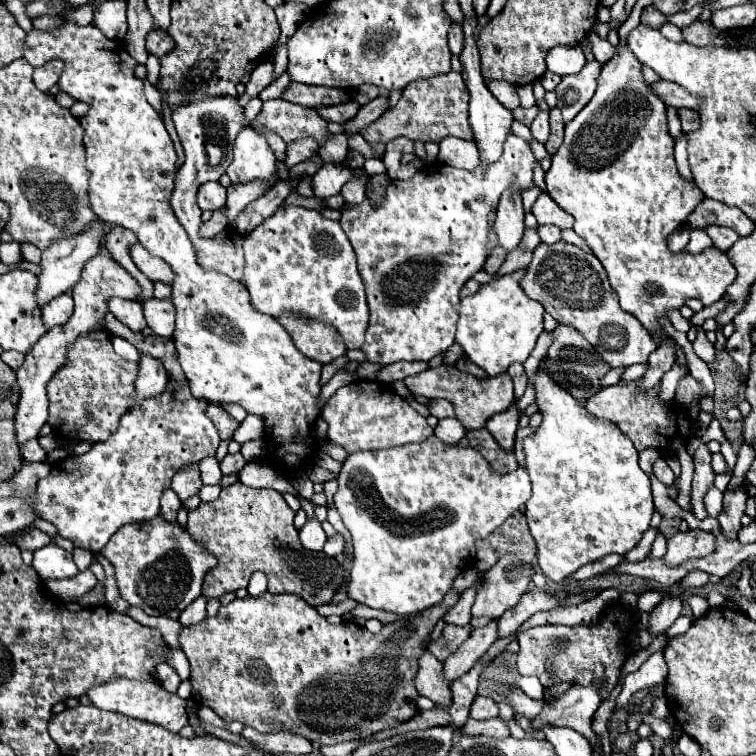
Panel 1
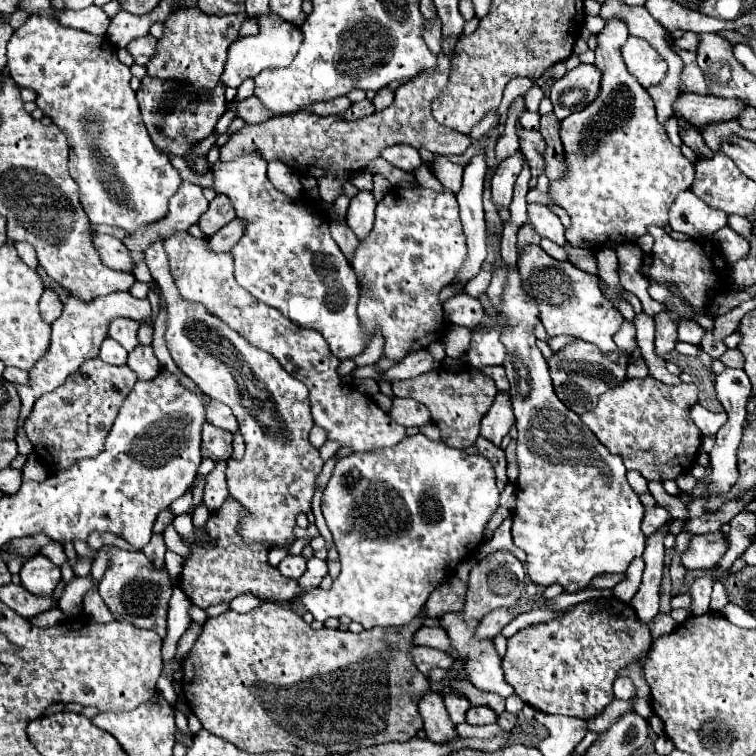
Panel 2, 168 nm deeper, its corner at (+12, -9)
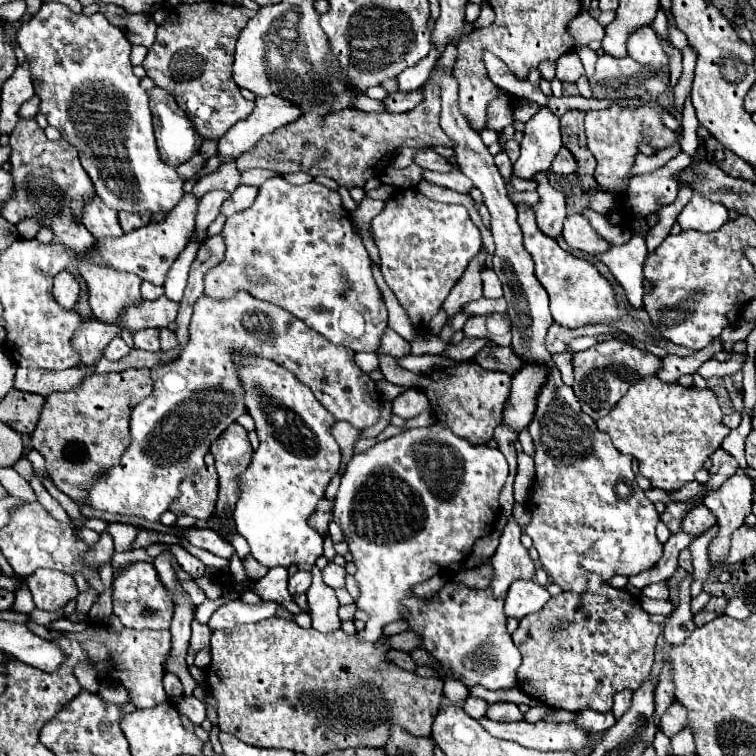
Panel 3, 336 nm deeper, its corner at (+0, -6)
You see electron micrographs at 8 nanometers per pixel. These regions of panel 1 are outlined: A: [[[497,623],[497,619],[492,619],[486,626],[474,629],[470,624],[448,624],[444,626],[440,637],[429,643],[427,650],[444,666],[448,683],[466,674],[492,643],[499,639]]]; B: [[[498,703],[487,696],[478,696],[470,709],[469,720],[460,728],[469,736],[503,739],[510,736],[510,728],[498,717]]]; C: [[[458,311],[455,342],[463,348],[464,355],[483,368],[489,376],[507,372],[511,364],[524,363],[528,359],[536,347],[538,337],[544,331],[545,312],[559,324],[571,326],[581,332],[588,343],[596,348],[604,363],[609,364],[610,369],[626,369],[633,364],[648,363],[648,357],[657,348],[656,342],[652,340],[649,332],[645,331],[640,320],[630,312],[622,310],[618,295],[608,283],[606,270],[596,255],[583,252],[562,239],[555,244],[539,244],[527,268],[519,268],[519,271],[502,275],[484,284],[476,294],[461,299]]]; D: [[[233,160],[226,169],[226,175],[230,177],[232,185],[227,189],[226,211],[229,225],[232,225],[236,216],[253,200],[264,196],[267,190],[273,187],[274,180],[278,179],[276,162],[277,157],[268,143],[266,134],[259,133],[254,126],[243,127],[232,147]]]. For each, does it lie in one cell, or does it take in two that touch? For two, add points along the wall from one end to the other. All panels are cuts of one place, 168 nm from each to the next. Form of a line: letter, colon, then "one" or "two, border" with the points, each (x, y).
A: two, border (472, 628), (470, 634), (443, 662), (443, 665)
B: two, border (497, 717), (489, 717), (483, 720), (473, 717), (469, 718)
C: two, border (527, 268), (519, 282), (520, 287), (529, 297), (535, 299), (545, 311)
D: two, border (232, 184), (260, 179), (267, 189)

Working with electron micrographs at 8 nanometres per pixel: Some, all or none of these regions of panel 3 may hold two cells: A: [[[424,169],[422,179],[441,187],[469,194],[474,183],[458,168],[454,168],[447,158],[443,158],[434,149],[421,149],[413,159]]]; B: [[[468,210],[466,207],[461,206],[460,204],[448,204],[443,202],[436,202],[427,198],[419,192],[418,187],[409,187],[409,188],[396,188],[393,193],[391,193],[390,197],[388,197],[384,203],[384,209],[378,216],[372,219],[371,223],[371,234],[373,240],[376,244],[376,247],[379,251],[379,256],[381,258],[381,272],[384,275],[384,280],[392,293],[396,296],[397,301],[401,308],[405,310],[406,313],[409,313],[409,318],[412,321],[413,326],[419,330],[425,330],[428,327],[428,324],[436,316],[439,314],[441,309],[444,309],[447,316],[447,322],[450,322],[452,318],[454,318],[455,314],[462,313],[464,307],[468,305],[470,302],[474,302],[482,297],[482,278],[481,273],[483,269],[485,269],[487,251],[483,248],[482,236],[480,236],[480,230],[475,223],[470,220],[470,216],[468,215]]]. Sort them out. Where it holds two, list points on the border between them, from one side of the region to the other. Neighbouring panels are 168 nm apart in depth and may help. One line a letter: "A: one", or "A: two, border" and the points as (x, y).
A: two, border (424, 169), (441, 172), (457, 169)
B: two, border (483, 249), (467, 264), (461, 277), (443, 301), (443, 308)

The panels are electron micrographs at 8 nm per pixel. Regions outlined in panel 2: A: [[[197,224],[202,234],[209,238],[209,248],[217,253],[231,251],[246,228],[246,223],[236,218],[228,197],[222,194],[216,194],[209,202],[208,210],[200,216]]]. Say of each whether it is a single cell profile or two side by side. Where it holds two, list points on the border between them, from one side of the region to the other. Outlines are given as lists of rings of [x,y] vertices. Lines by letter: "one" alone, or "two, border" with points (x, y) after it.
A: two, border (235, 218), (232, 218), (213, 235), (208, 237)

